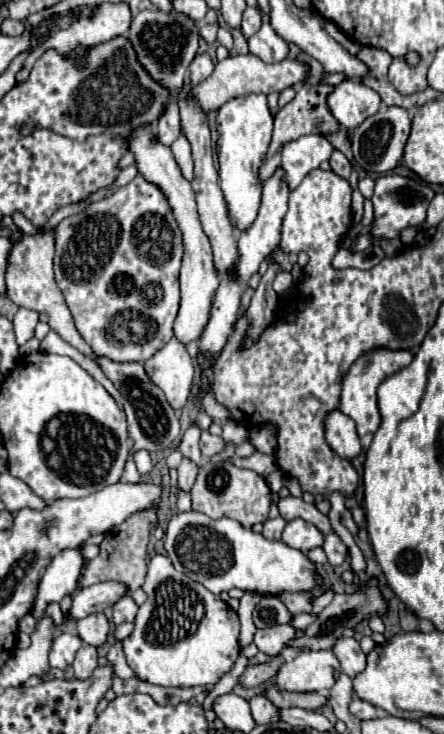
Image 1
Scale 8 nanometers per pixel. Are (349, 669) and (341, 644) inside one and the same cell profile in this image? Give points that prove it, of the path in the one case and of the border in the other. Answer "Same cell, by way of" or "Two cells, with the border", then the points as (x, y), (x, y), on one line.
Same cell, by way of (352, 661)

